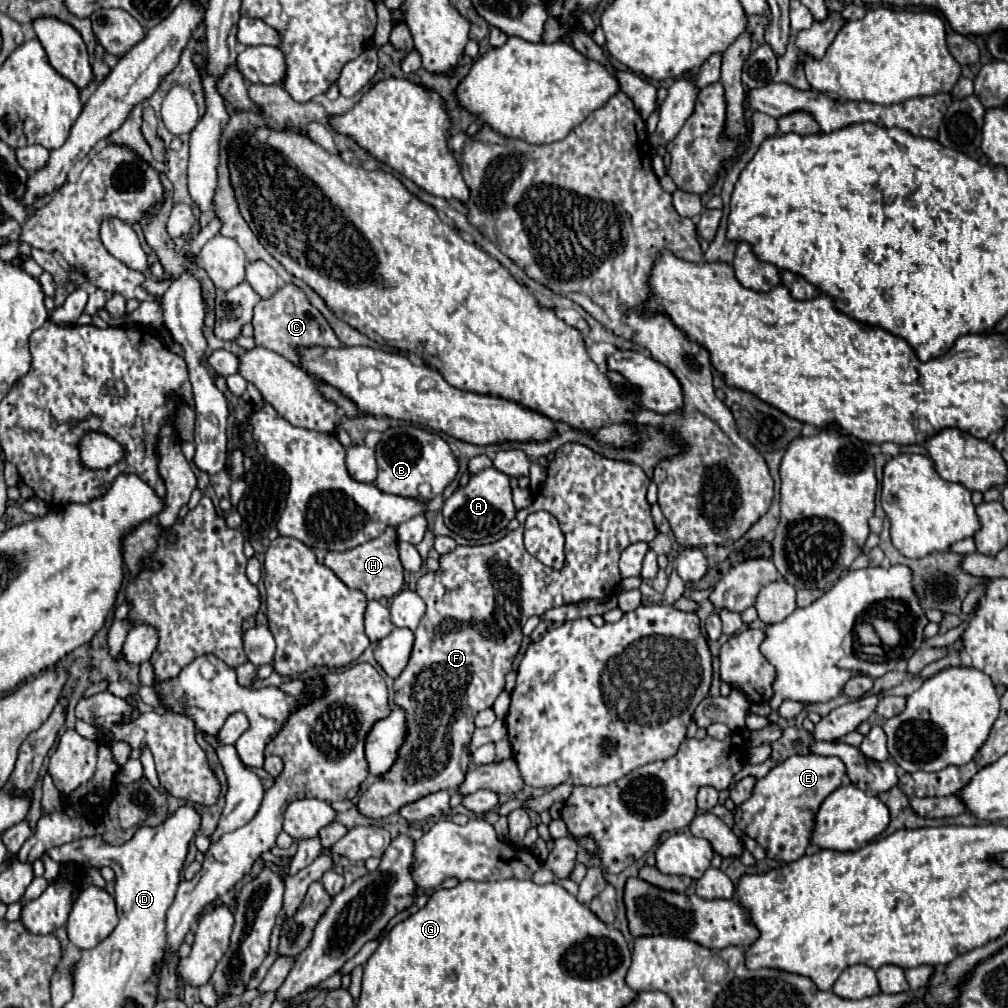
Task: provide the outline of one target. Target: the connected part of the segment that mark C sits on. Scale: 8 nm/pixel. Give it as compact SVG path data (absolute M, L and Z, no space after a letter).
M286 284L272 298L260 300L260 304L254 308L252 324L254 324L256 346L264 346L268 350L278 352L280 356L290 360L294 366L302 366L298 364L298 352L294 352L294 348L314 348L314 346L342 348L340 340L336 338L332 328L326 324L322 314L308 302L306 294L294 284Z

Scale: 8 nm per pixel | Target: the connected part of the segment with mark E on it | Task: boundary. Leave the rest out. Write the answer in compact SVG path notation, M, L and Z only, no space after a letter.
M790 756L756 782L752 798L748 798L736 808L734 822L766 850L768 858L778 858L780 862L794 862L806 854L806 848L812 840L818 808L840 786L844 770L846 768L842 760L834 756Z

